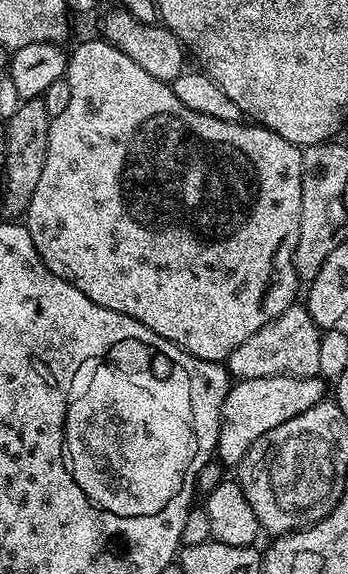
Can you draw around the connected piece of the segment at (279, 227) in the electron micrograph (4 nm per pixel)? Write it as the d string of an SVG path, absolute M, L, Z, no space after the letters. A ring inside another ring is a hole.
M95 37L90 39L89 42L80 42L76 47L71 47L68 55L68 72L66 77L70 84L70 101L68 107L57 118L52 119L50 144L46 148L46 165L42 167L42 176L38 179L38 188L34 188L34 196L30 200L26 211L26 225L30 232L30 240L34 240L34 248L38 252L38 256L46 264L46 268L50 268L50 272L54 272L54 276L58 276L62 280L74 284L74 288L78 288L78 292L90 296L90 300L94 300L94 304L98 304L102 308L110 308L114 312L122 312L126 316L130 316L134 320L146 324L146 328L150 328L150 332L158 332L158 336L170 340L175 346L182 348L190 356L201 358L202 360L210 360L211 362L223 363L230 356L230 352L234 352L234 348L238 348L238 344L242 344L245 340L250 340L250 336L254 336L254 332L258 332L258 328L262 328L270 320L282 316L282 312L286 312L286 308L290 308L297 301L296 245L298 244L300 213L302 212L301 147L290 144L290 140L282 140L282 136L270 132L264 126L255 124L244 126L245 123L243 121L227 122L226 120L214 120L214 116L206 116L202 112L190 112L190 108L186 108L186 104L182 104L182 100L178 100L178 96L174 96L169 83L162 80L154 80L154 76L150 76L142 68L138 68L138 64L134 64L134 60L130 60L130 56L126 56L126 52L114 48L111 44L104 41L103 37Z

